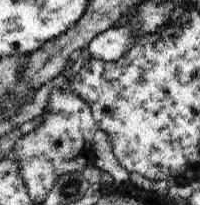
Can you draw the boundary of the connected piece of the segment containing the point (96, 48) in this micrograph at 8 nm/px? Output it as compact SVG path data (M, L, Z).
M131 26L109 28L107 31L95 35L87 47L90 55L95 59L114 63L127 55L127 51L137 43L140 36L135 30L131 30Z

